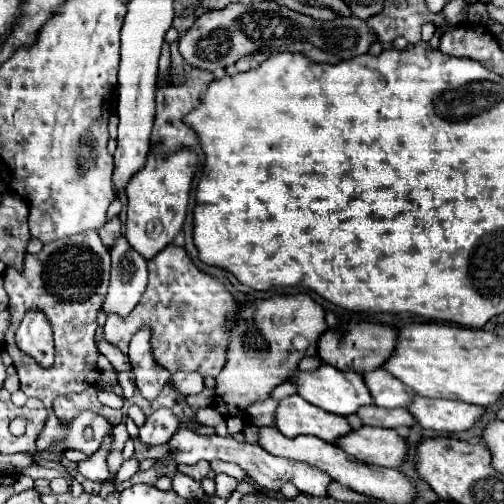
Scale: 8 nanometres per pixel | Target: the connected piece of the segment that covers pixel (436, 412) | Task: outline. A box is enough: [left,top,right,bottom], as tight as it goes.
[408,394,484,434]

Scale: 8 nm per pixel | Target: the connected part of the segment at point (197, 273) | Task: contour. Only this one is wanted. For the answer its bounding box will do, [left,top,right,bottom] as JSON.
[104,244,236,378]

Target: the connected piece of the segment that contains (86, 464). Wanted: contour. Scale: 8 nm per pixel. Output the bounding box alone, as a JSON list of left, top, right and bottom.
[76,434,114,483]

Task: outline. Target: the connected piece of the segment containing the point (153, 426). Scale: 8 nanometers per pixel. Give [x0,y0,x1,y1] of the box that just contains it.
[140,408,178,444]

